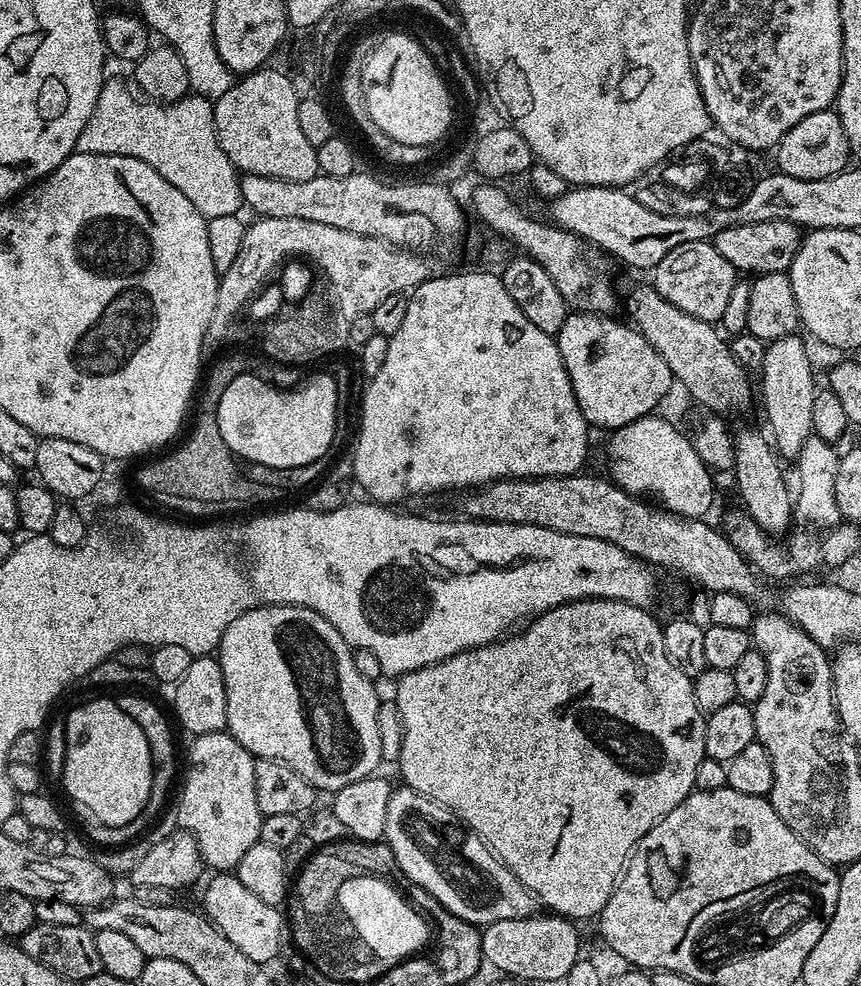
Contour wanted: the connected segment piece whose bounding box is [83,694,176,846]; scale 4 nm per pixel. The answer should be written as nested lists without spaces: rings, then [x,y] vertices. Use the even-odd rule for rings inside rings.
[[[137,694],[138,696],[124,696],[119,697],[118,703],[122,710],[126,710],[126,714],[130,714],[130,718],[134,718],[134,722],[138,722],[138,726],[142,726],[142,734],[146,734],[146,742],[150,746],[152,751],[152,789],[150,790],[150,798],[148,799],[148,804],[142,810],[142,814],[138,818],[134,818],[134,822],[130,822],[126,826],[106,826],[105,824],[96,823],[96,819],[93,816],[85,815],[84,828],[88,831],[88,836],[96,844],[104,844],[100,846],[123,846],[137,838],[143,837],[145,833],[151,829],[154,821],[165,811],[166,805],[164,803],[168,800],[168,791],[172,788],[172,779],[176,776],[176,736],[172,733],[173,721],[170,719],[168,721],[168,716],[155,704],[152,700],[147,700],[149,698],[144,694]]]

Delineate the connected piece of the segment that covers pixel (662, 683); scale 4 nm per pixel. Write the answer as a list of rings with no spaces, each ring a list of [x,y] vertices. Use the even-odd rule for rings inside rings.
[[[595,598],[572,600],[568,604],[559,604],[557,608],[551,608],[549,612],[540,613],[539,616],[535,617],[527,625],[529,628],[525,632],[517,631],[515,634],[505,635],[503,638],[495,640],[492,644],[482,645],[481,648],[467,648],[466,651],[454,654],[442,662],[427,664],[424,668],[408,672],[395,681],[396,693],[394,693],[394,699],[403,726],[401,752],[398,761],[400,776],[404,779],[401,781],[407,787],[413,788],[418,794],[430,798],[435,804],[449,808],[464,825],[471,829],[471,831],[476,832],[488,843],[489,848],[492,849],[492,853],[529,888],[533,896],[536,897],[537,901],[543,907],[544,904],[548,907],[545,909],[549,913],[565,917],[573,922],[588,920],[591,916],[592,919],[599,917],[601,910],[603,910],[610,898],[610,894],[616,888],[616,881],[620,879],[624,871],[624,865],[628,863],[628,857],[632,855],[633,848],[636,847],[636,844],[658,821],[666,818],[666,814],[670,814],[670,810],[677,808],[696,788],[695,775],[698,774],[699,764],[705,758],[704,721],[706,716],[705,713],[698,710],[698,702],[694,702],[694,690],[692,689],[693,677],[682,674],[682,670],[678,670],[678,666],[674,666],[674,662],[670,662],[670,658],[666,654],[666,646],[662,646],[662,634],[664,630],[661,621],[656,621],[650,613],[651,611],[648,608],[639,608],[630,602],[622,602],[621,600],[598,600]]]

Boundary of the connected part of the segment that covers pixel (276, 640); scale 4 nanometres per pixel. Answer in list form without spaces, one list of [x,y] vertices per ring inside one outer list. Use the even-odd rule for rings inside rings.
[[[270,604],[243,612],[238,618],[234,618],[234,622],[230,622],[230,626],[226,626],[226,634],[222,634],[218,649],[222,678],[226,686],[228,735],[235,738],[252,757],[262,760],[281,760],[286,766],[302,774],[302,778],[306,778],[306,782],[310,782],[313,788],[317,790],[325,788],[325,793],[328,794],[336,792],[342,786],[350,786],[350,782],[358,782],[373,775],[379,769],[376,767],[382,764],[380,757],[382,745],[378,734],[378,710],[382,696],[376,693],[377,685],[373,681],[362,678],[358,666],[354,666],[352,653],[353,649],[342,638],[342,634],[338,634],[338,630],[334,630],[334,626],[326,622],[326,618],[322,618],[309,608],[299,608],[293,604]]]

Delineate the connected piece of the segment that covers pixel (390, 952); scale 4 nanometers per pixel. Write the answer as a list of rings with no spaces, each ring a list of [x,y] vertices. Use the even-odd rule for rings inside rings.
[[[374,877],[352,880],[352,884],[344,884],[340,900],[344,900],[344,908],[348,916],[352,916],[355,928],[360,928],[362,937],[380,952],[380,956],[400,956],[406,960],[417,955],[423,949],[420,947],[430,940],[429,921],[423,920],[407,899],[385,880]]]

